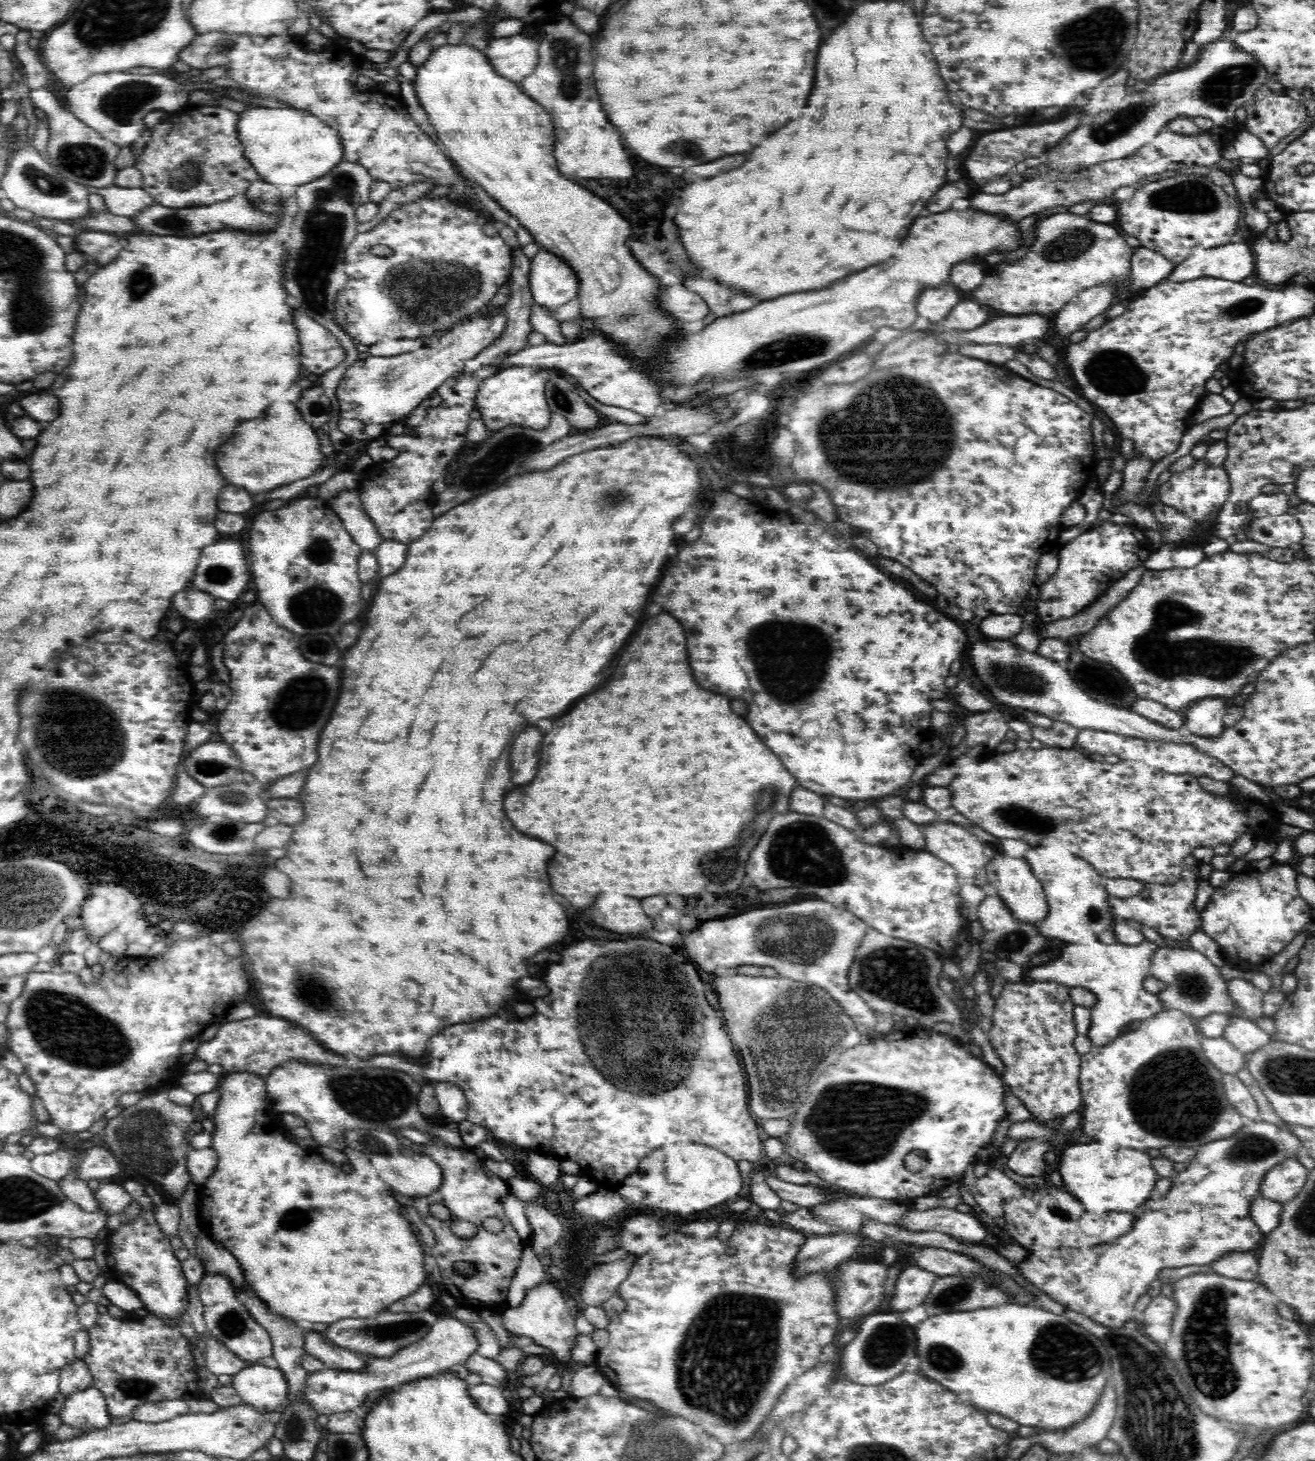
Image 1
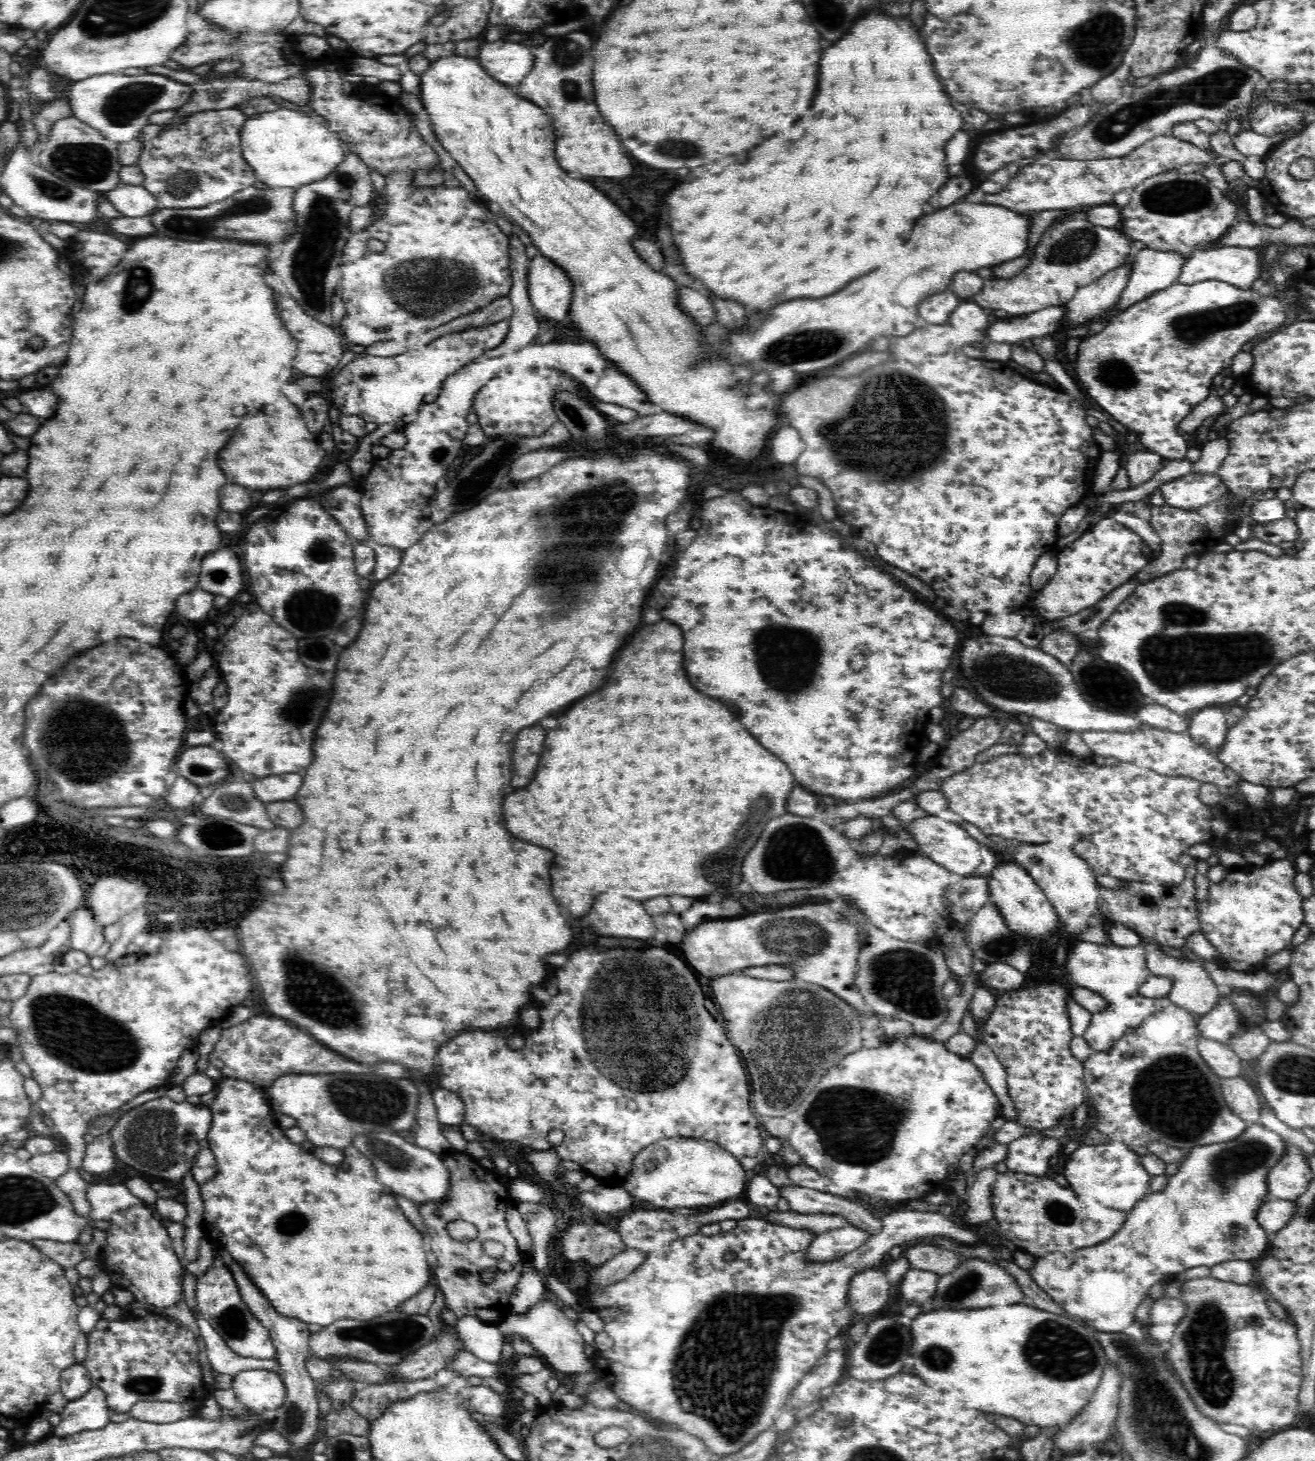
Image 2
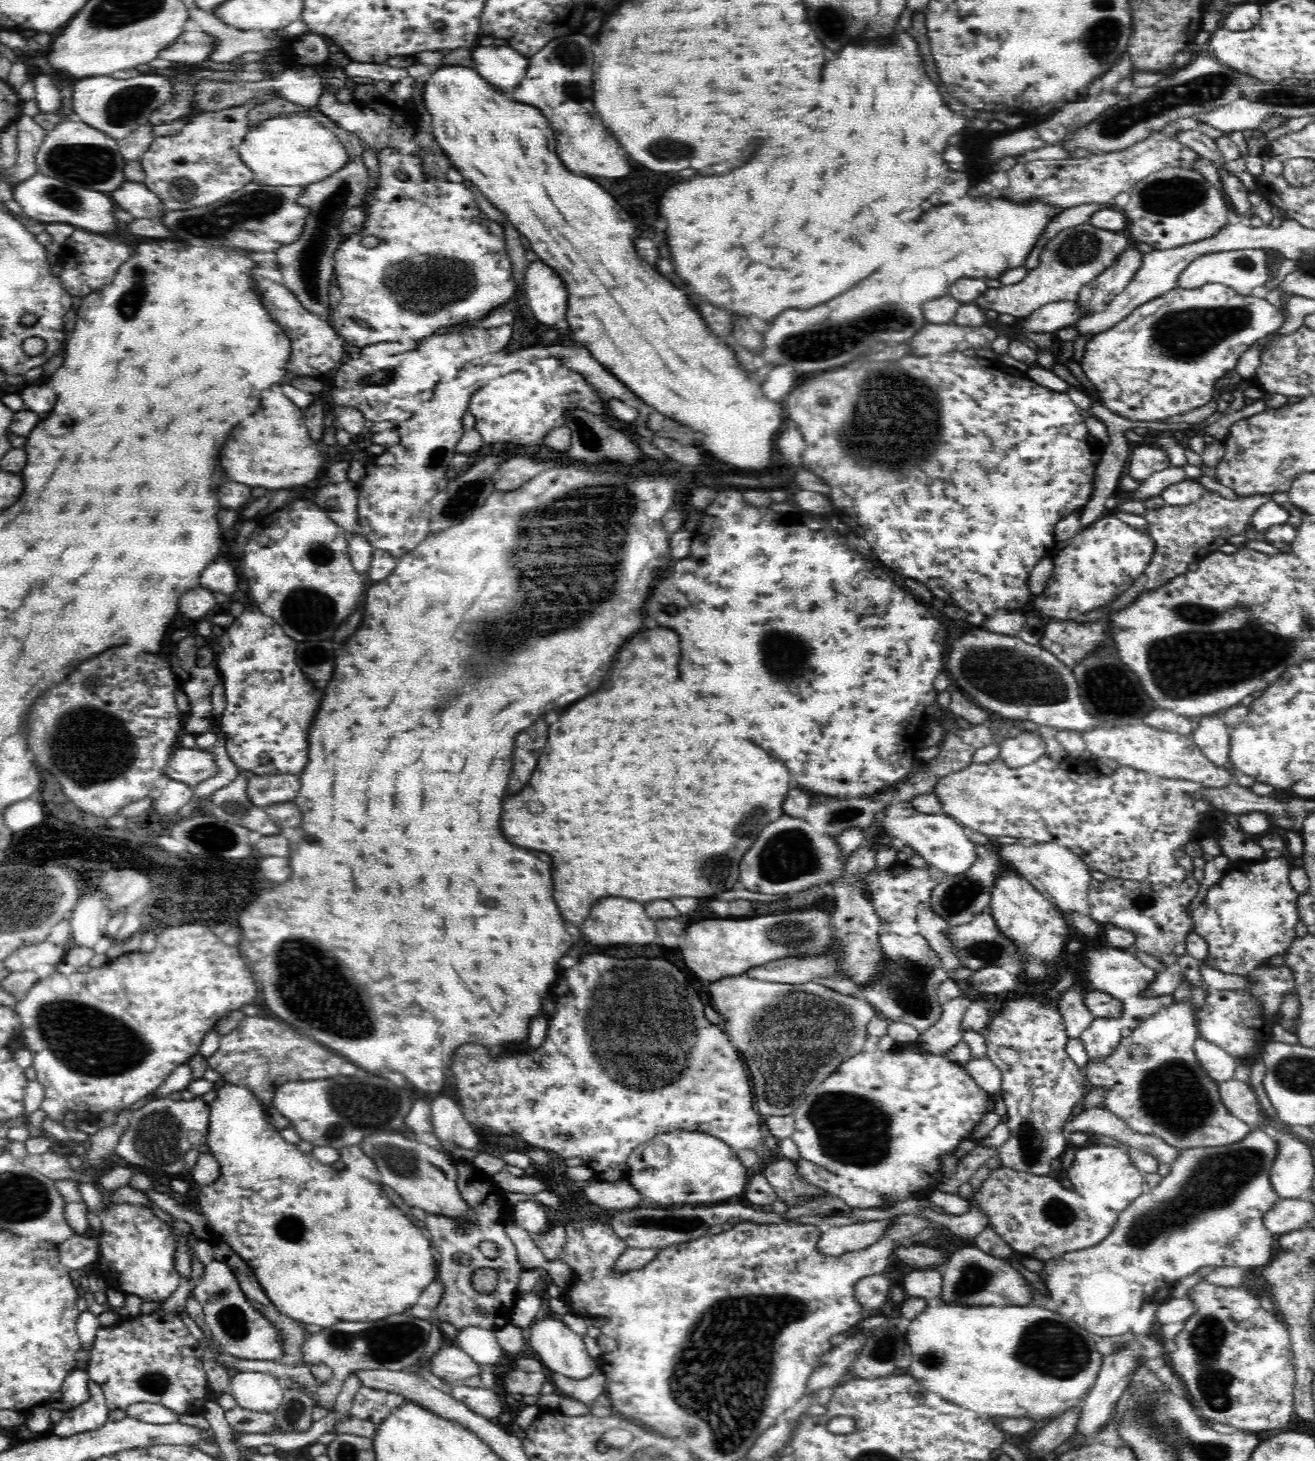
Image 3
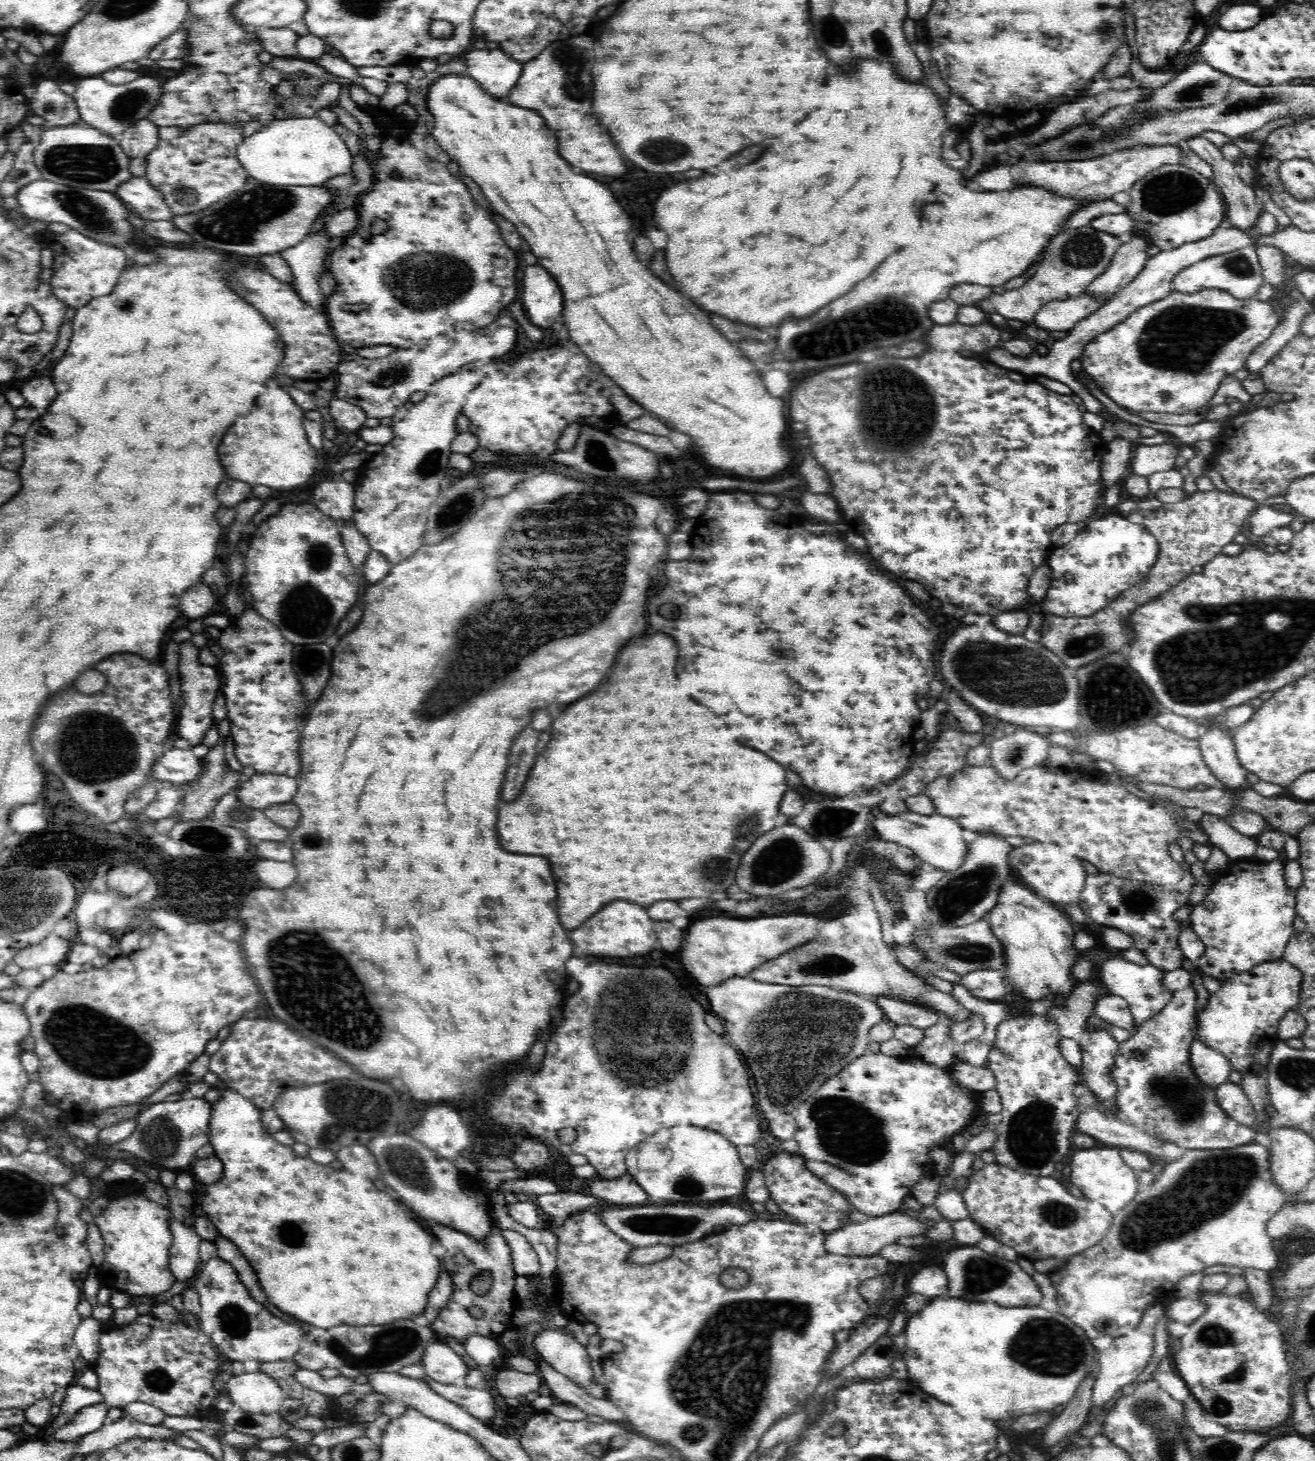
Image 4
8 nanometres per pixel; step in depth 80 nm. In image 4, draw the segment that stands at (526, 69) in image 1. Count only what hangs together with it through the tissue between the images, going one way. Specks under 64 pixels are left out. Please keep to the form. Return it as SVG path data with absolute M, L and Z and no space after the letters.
M471 48L464 54L464 61L468 75L499 99L506 99L522 76L523 64L500 48Z

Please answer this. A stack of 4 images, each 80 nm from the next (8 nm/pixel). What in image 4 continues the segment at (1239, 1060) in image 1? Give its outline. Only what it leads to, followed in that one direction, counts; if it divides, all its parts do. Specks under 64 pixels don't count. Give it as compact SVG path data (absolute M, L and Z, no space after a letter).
M1197 1038L1190 1046L1190 1065L1194 1067L1198 1081L1213 1089L1228 1082L1233 1070L1224 1054Z

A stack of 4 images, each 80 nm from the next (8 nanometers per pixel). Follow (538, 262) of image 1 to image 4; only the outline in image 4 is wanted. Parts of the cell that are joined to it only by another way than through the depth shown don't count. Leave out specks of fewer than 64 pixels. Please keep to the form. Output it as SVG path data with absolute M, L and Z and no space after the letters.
M528 266L523 271L521 302L526 316L538 327L551 328L564 310L562 290L542 266Z

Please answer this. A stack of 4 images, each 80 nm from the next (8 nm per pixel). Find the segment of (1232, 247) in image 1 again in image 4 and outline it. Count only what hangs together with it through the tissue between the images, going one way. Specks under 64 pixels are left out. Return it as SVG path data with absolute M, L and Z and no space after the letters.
M1256 247L1240 248L1226 254L1209 256L1192 266L1188 266L1174 277L1172 290L1182 293L1195 293L1200 289L1222 289L1234 298L1249 299L1265 284L1262 265L1256 255Z

